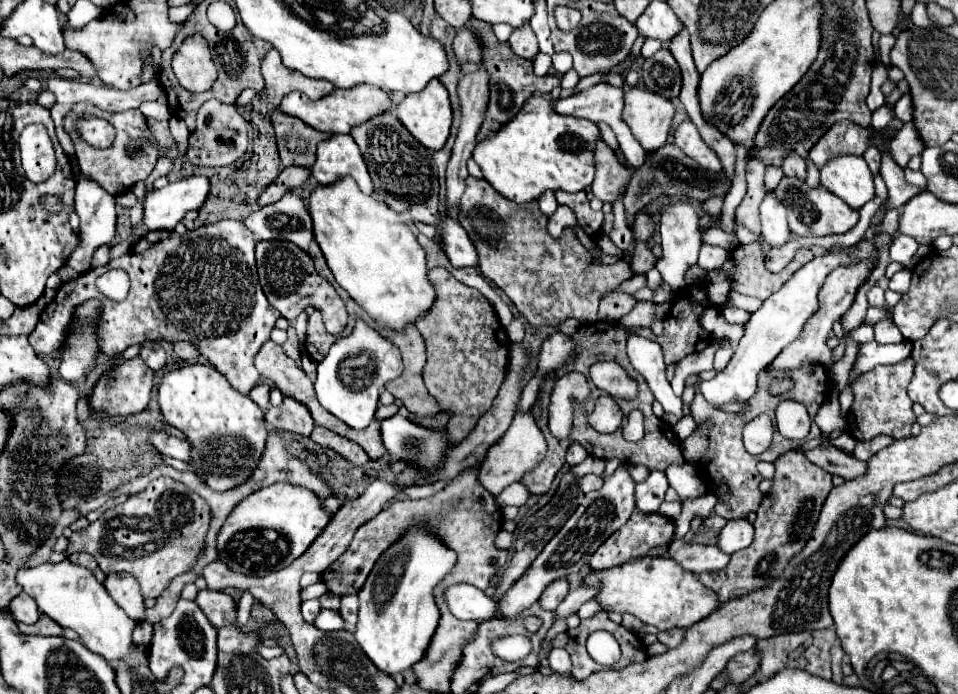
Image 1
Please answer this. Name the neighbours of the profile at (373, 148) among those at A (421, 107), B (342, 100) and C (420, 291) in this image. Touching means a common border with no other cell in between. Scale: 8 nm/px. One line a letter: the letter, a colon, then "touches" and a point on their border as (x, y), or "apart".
A: touches (410, 132)
B: touches (369, 119)
C: touches (386, 204)

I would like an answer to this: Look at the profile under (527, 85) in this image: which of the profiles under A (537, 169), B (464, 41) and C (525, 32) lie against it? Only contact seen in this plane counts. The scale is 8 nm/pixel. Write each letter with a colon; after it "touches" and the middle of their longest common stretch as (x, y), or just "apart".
A: touches (510, 118)
B: touches (477, 42)
C: touches (516, 53)

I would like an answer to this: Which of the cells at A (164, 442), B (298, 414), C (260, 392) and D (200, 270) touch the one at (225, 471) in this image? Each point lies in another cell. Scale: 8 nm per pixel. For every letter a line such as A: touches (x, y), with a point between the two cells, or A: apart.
A: touches (191, 449)
B: touches (265, 422)
C: touches (255, 403)
D: touches (227, 380)

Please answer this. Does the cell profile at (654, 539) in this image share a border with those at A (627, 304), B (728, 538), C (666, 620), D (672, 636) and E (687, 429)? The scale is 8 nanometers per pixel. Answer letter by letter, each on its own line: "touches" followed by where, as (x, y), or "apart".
A: apart
B: apart
C: touches (618, 565)
D: apart
E: apart

